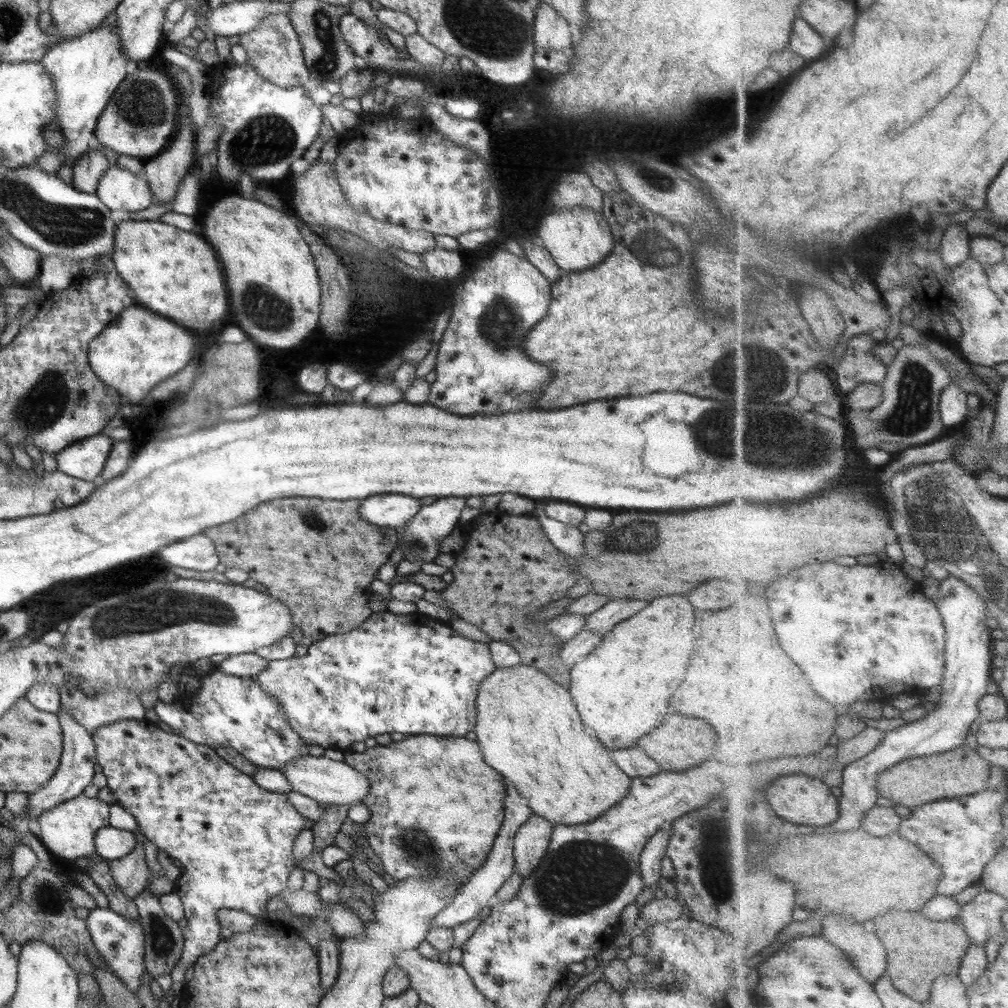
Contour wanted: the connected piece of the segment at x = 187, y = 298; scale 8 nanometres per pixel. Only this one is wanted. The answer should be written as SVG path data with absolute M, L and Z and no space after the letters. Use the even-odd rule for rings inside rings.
M128 219L116 224L114 232L114 250L111 259L124 283L134 290L134 300L160 314L172 322L192 330L192 332L210 332L216 320L228 310L228 292L222 272L221 261L216 258L216 250L206 242L204 236L194 234L180 227L166 224L160 220Z

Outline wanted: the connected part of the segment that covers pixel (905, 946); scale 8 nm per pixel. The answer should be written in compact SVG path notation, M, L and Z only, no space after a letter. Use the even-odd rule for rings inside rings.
M892 910L874 924L889 952L889 976L896 988L920 1002L932 998L936 980L942 974L959 976L966 954L973 947L973 938L967 927L954 920L934 920L923 911Z

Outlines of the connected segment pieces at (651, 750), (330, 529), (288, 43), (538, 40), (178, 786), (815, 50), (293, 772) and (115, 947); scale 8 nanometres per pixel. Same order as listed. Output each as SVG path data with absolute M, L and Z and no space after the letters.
M677 713L668 714L656 729L640 737L635 747L640 748L652 761L655 761L662 771L678 773L680 768L688 770L690 766L696 766L712 756L714 742L710 740L710 732L712 728L706 722L700 722L698 718Z
M278 498L256 506L232 522L201 533L214 542L222 564L227 568L245 570L249 578L266 586L272 598L286 604L294 625L313 642L328 635L348 633L368 620L373 611L369 607L370 596L362 592L366 590L362 578L376 579L378 569L396 550L397 531L364 521L358 513L360 504L362 499Z
M278 12L262 17L260 23L256 25L256 29L239 34L239 36L239 44L244 47L249 58L247 64L257 70L258 74L266 78L268 82L282 86L282 88L303 86L308 82L310 71L305 64L302 43L298 39L298 33L296 33L288 14Z
M540 1L540 6L536 8L533 38L537 48L564 50L572 44L570 24L562 16L558 16L558 12L550 4Z
M146 719L124 720L96 728L92 732L96 764L108 779L107 788L114 792L119 805L138 822L138 830L145 838L176 858L184 866L184 873L175 882L175 891L183 902L184 946L178 965L171 972L174 992L186 989L186 968L192 966L203 953L214 950L222 940L218 924L220 909L240 910L257 919L267 919L266 904L287 888L290 871L296 866L292 854L295 838L304 830L305 819L292 806L286 794L260 789L251 776L223 760L212 747L196 744L183 736L168 733L146 722Z
M804 17L797 18L796 32L790 48L808 60L818 60L826 52L828 38L818 32Z
M316 752L310 756L302 756L286 764L281 772L291 785L292 791L327 805L354 806L370 793L369 781L356 770L353 770L350 765L345 764L339 755Z
M96 907L89 912L86 919L88 932L98 953L106 961L110 970L127 986L132 993L138 993L142 974L145 970L145 933L142 920L128 920L110 908Z

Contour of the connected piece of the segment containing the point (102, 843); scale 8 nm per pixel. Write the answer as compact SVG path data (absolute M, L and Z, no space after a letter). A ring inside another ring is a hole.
M104 826L94 836L94 847L101 858L116 861L126 856L132 848L136 848L136 836L128 830L120 830L113 826Z

